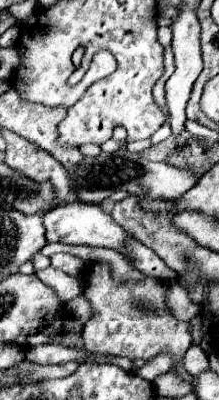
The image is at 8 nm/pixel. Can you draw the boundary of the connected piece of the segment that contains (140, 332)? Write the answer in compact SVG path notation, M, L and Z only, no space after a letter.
M89 265L87 267L87 287L85 297L91 301L93 317L83 329L83 343L87 351L119 355L127 359L151 359L161 351L169 351L175 359L173 369L181 373L183 379L193 383L193 377L179 367L181 357L191 345L189 323L177 321L165 307L165 291L159 279L145 279L141 283L121 285L111 279L107 265Z

